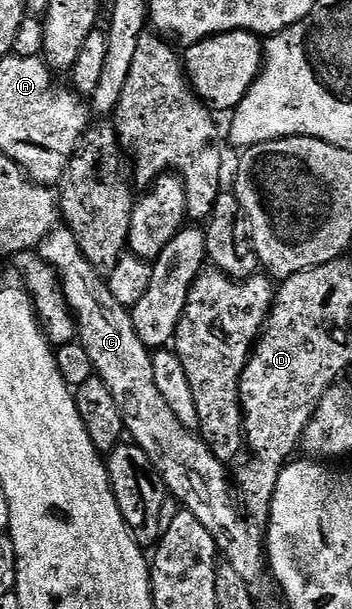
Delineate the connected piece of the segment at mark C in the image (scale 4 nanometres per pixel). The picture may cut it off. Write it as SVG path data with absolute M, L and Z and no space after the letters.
M65 226L58 227L41 243L51 246L51 242L55 242L55 250L51 250L48 263L55 268L67 303L76 315L78 341L87 351L89 360L93 361L96 377L109 388L116 401L124 431L157 468L168 493L197 517L213 536L216 551L222 559L236 569L248 586L258 588L267 577L265 548L260 537L258 540L252 534L237 512L226 463L218 460L194 431L185 429L165 398L160 396L154 379L152 353L139 338L130 309L113 296L102 273L85 259L71 230Z

